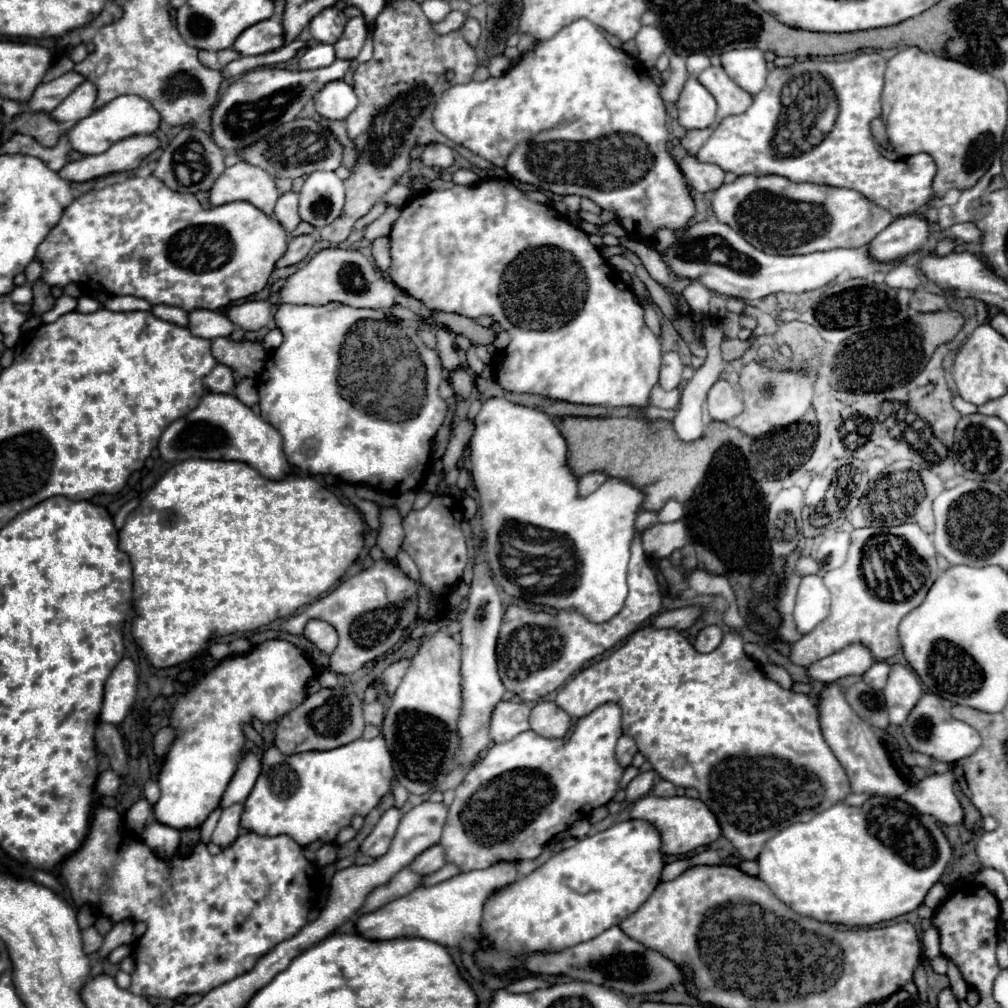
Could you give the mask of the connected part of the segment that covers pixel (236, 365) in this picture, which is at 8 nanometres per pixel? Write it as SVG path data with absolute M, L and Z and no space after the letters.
M230 338L212 340L212 356L236 374L260 374L266 350L260 342L232 342Z

